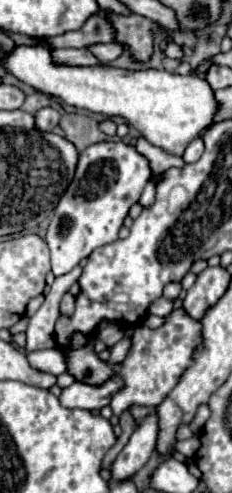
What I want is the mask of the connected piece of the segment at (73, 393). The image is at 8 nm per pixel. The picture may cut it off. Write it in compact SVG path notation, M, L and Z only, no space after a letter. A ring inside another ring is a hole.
M112 377L102 387L92 387L86 383L72 383L70 387L62 389L58 401L66 409L102 409L110 405L112 395L122 387L122 381L118 377Z

